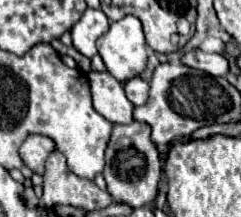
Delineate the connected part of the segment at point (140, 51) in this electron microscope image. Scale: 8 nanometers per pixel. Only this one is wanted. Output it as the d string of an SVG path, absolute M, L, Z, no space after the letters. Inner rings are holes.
M124 16L110 24L110 30L96 42L106 70L120 82L128 82L144 72L148 60L148 44L144 40L142 22L136 16Z

